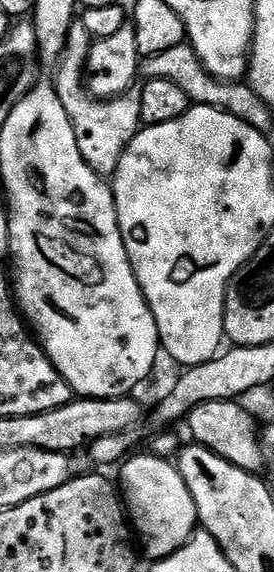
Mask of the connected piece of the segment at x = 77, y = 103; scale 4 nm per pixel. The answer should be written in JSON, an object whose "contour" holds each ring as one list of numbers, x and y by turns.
{"contour":[[74,21,69,26,64,40,65,54,56,68,58,71,57,79,55,78,59,101,63,101,67,117,71,117,71,125,75,129,75,141,79,141,79,153,83,161,87,161,87,165,91,165,91,169,97,175,112,177,117,174,117,166,127,145,143,126,140,94,126,93,118,95,116,99,94,99,85,85,85,62,95,40,89,36,80,21]]}

